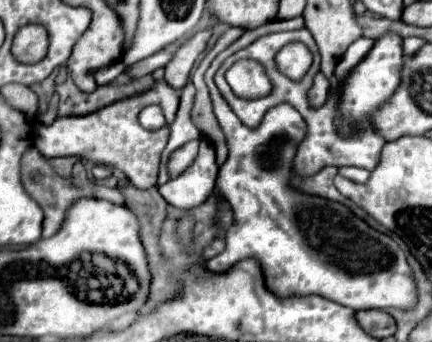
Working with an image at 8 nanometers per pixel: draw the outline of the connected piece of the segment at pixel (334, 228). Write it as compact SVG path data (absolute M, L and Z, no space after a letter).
M294 17L248 29L212 61L204 75L214 103L214 115L218 117L228 141L228 159L220 167L216 189L234 209L234 225L226 233L226 249L206 265L210 271L222 273L230 265L246 257L254 257L264 269L266 285L270 285L270 289L282 297L316 293L340 305L352 307L354 311L388 307L410 309L416 305L416 287L404 251L398 247L398 243L392 237L374 231L346 205L330 203L328 199L310 199L310 195L290 189L290 165L296 147L306 133L306 123L300 113L290 103L280 103L264 115L258 129L248 129L232 113L226 99L214 85L214 73L232 53L240 51L262 35L302 27L304 19Z

